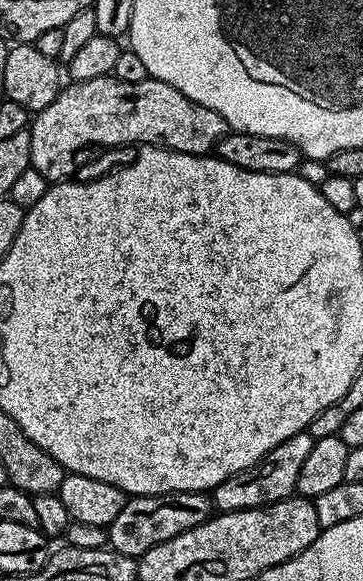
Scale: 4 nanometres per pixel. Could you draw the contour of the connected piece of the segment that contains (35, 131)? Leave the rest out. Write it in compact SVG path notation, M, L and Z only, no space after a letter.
M103 75L94 77L94 81L69 82L57 93L50 105L35 112L30 130L30 166L46 180L64 181L75 176L72 174L80 163L80 151L87 147L124 147L127 143L136 143L135 145L168 147L171 151L191 155L206 155L215 152L216 143L228 134L230 128L221 115L214 113L214 109L206 109L206 105L190 101L178 93L174 85L166 85L151 77L131 83L112 75Z

